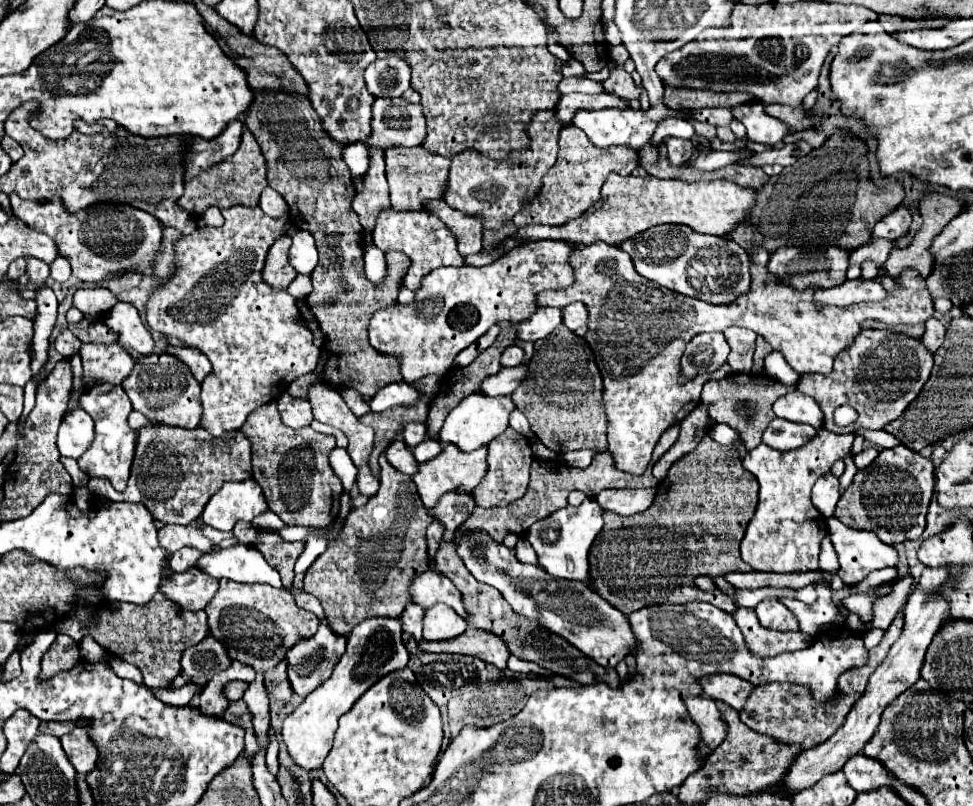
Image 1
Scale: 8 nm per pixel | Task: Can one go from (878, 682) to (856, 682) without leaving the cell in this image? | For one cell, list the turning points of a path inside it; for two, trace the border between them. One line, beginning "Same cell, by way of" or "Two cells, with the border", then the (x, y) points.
Two cells, with the border (845, 720), (848, 712), (854, 707), (856, 700), (865, 691), (871, 673), (874, 673), (879, 663), (884, 661), (890, 648), (893, 646)

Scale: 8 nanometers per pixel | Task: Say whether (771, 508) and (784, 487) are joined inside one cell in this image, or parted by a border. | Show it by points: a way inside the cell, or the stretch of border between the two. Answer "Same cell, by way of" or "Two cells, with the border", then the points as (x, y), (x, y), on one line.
Same cell, by way of (782, 498)

